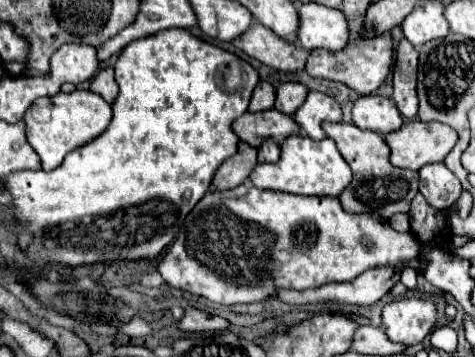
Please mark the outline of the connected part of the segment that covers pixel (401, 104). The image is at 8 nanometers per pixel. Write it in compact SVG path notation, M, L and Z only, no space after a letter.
M404 39L398 43L398 59L394 69L394 101L404 119L416 119L418 95L416 95L416 73L418 73L418 51Z

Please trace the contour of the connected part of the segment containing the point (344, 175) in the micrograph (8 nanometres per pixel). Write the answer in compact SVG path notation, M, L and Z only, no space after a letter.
M292 135L282 145L282 155L276 165L256 165L250 173L252 183L258 189L272 189L272 191L284 191L294 195L332 195L338 197L344 187L352 181L352 171L348 163L344 163L344 157L340 155L336 143L332 139L312 141L306 135Z

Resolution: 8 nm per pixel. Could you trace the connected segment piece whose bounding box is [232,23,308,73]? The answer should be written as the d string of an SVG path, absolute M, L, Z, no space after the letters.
M254 23L246 33L242 33L232 43L236 49L248 53L250 57L262 61L264 65L276 71L286 71L286 73L302 71L308 59L306 49L298 49L294 43L280 39L274 31L270 31L260 23Z

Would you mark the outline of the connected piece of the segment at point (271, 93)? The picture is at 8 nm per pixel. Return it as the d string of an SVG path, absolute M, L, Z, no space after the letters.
M260 81L252 93L252 99L250 99L250 107L248 111L266 111L266 109L272 109L274 107L274 101L276 101L276 89L272 83L268 81Z

